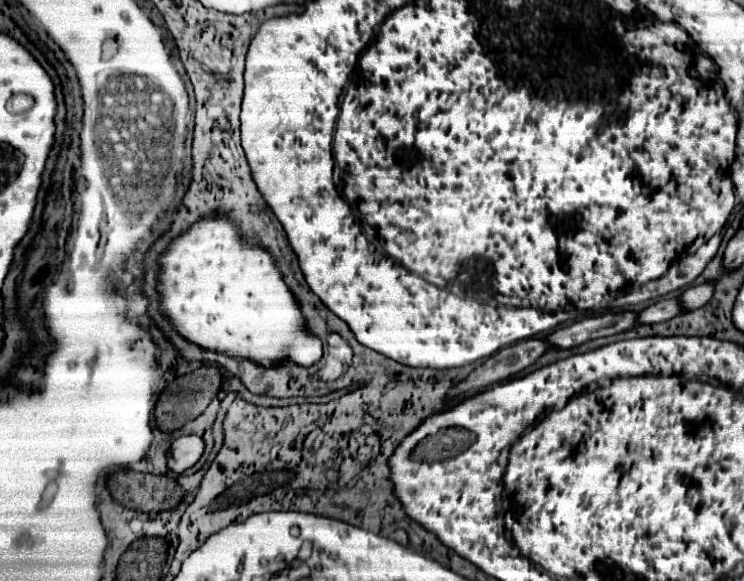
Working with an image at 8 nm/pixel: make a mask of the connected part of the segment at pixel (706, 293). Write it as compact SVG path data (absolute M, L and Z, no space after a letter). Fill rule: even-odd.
M703 282L699 286L693 286L693 288L687 288L683 294L681 294L681 302L685 304L687 310L695 310L695 308L701 308L705 306L711 296L715 292L715 284L713 282Z

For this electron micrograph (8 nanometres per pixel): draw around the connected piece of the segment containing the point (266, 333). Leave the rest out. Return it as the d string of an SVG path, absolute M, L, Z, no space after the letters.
M223 218L199 222L197 226L189 228L189 232L179 236L161 256L161 260L171 260L167 264L161 264L163 268L159 274L159 292L163 296L161 308L171 318L179 334L183 334L187 340L209 350L219 350L233 356L247 356L267 366L283 358L291 358L301 366L311 366L323 356L321 340L305 332L305 320L301 316L301 310L291 292L287 290L287 286L283 284L281 274L277 272L277 266L273 264L269 252L243 242L233 222L227 222Z

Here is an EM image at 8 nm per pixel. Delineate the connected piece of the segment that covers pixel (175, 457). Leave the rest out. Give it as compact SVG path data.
M187 434L187 436L179 436L169 450L169 470L181 474L185 470L189 470L193 464L197 464L201 460L205 452L205 440L197 434Z

